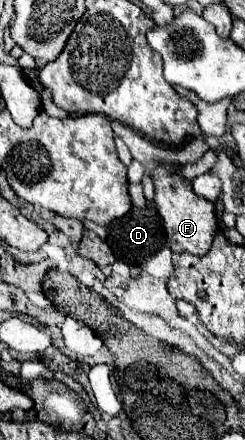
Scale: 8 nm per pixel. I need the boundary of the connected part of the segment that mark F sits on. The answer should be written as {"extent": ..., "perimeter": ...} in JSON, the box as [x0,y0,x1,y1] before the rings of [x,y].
{"extent":[153,165,217,257],"perimeter":[[[157,165],[153,169],[155,205],[163,219],[167,245],[175,253],[191,253],[195,257],[203,257],[211,249],[213,237],[217,235],[217,219],[213,213],[213,205],[205,199],[197,199],[197,195],[193,195],[191,183],[175,177],[175,169],[177,167],[171,165]]]}

